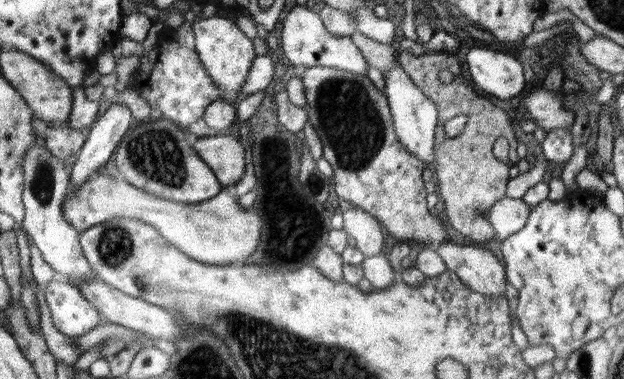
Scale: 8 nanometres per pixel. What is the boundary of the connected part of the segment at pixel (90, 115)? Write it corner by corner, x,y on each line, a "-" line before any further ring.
81,85
72,90
72,95
72,110
66,124
79,130
86,139
93,121
101,114
99,112
100,103
98,100
91,100
87,97
84,86

